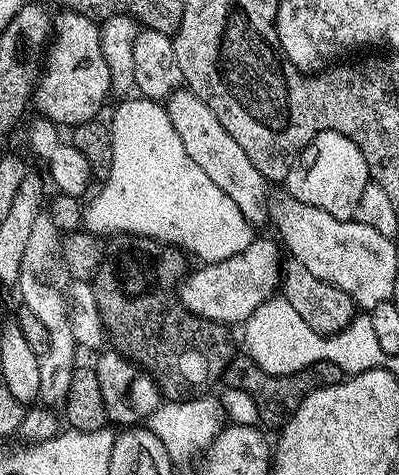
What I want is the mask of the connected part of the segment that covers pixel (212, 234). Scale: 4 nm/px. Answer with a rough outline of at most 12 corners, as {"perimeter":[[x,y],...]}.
{"perimeter":[[167,109],[109,119],[111,169],[86,231],[170,242],[216,264],[246,249],[237,202],[209,182]]}

